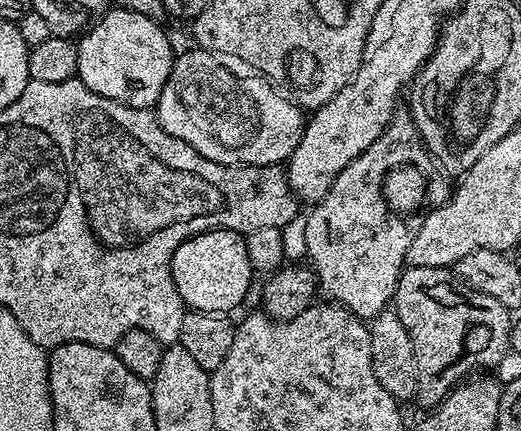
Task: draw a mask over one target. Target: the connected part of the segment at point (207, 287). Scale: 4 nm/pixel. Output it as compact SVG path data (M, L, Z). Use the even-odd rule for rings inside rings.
M213 228L191 236L173 254L171 263L173 282L184 305L196 312L230 313L247 296L251 288L253 269L247 253L244 233L228 228Z

